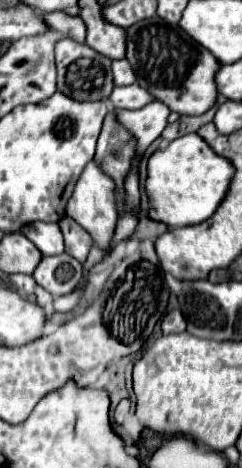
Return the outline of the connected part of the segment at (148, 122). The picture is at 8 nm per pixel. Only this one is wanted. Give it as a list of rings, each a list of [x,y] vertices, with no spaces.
[[[152,101],[150,105],[130,111],[130,109],[116,109],[114,111],[118,123],[122,127],[126,127],[126,131],[130,131],[136,139],[138,139],[138,155],[142,155],[146,151],[146,147],[160,137],[160,133],[164,131],[164,127],[168,125],[168,115],[170,109],[166,105],[162,105],[162,101]]]

